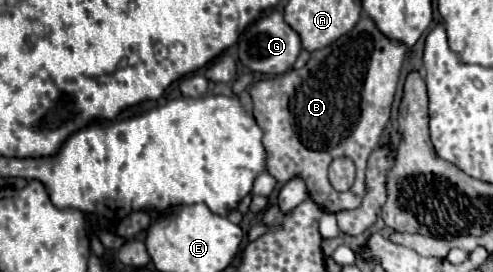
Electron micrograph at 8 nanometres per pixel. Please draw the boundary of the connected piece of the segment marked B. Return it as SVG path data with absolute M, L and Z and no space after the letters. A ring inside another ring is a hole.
M361 17L359 23L343 35L333 45L313 51L311 59L303 69L291 69L283 75L277 75L273 79L257 81L249 87L249 95L253 99L253 115L259 123L259 127L265 131L263 145L269 153L267 159L267 171L281 183L289 183L295 177L301 177L307 185L309 197L325 211L325 213L339 213L347 209L357 209L361 205L361 199L365 195L365 167L369 153L379 145L381 133L389 121L391 115L391 103L395 97L399 71L405 59L405 47L389 41L385 35L381 35L375 27L375 23L369 17ZM335 157L349 157L353 159L357 167L355 185L345 191L337 193L329 179L327 169L331 159Z

